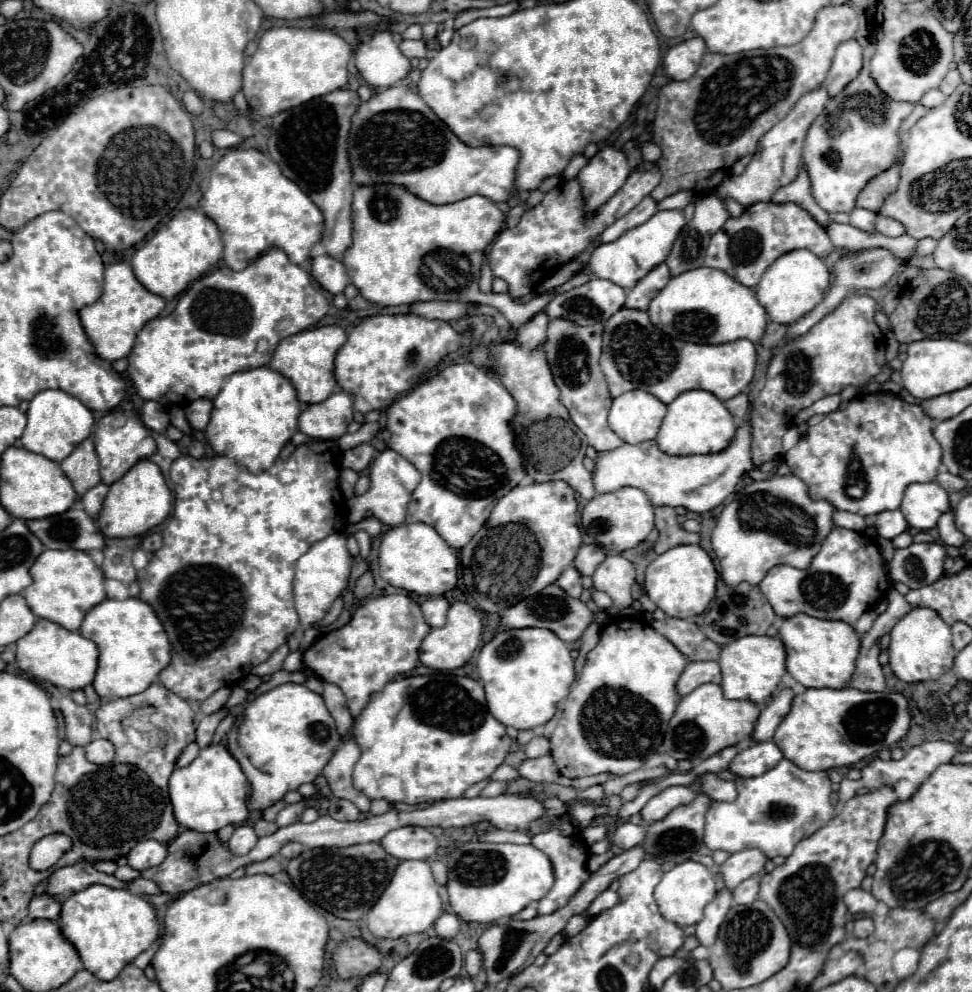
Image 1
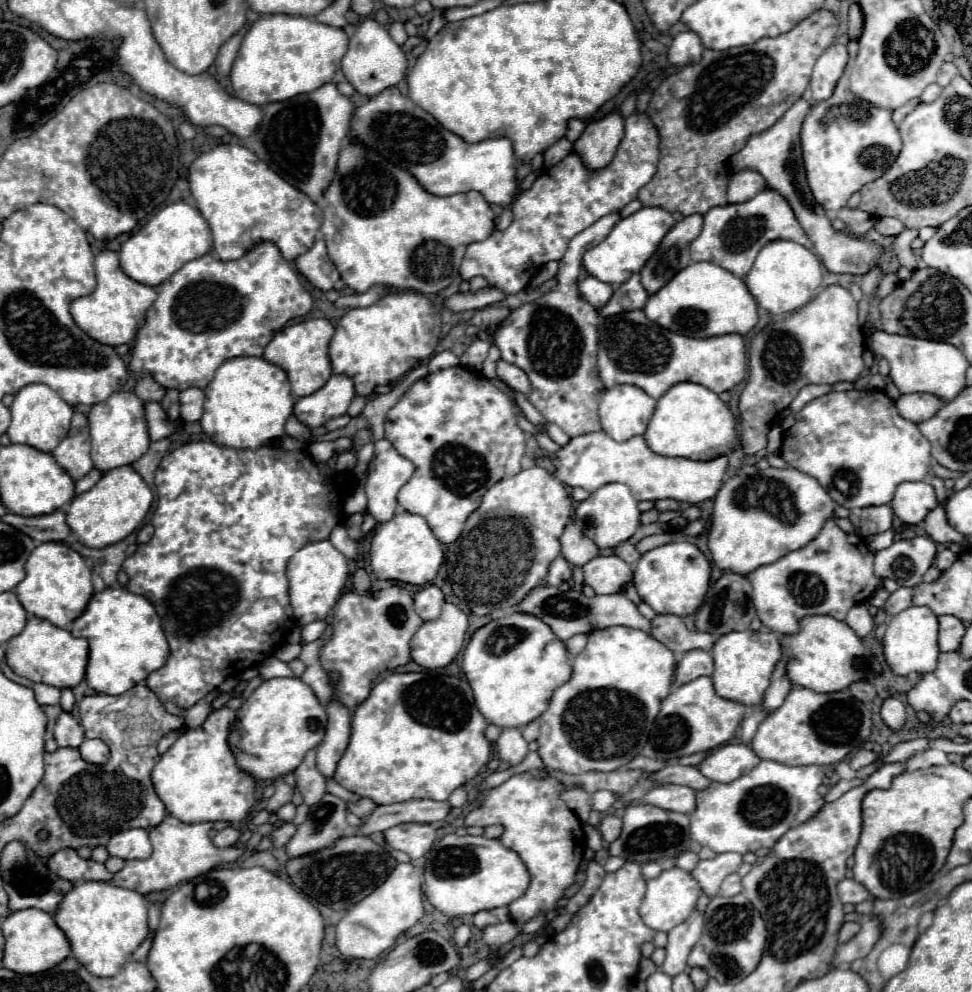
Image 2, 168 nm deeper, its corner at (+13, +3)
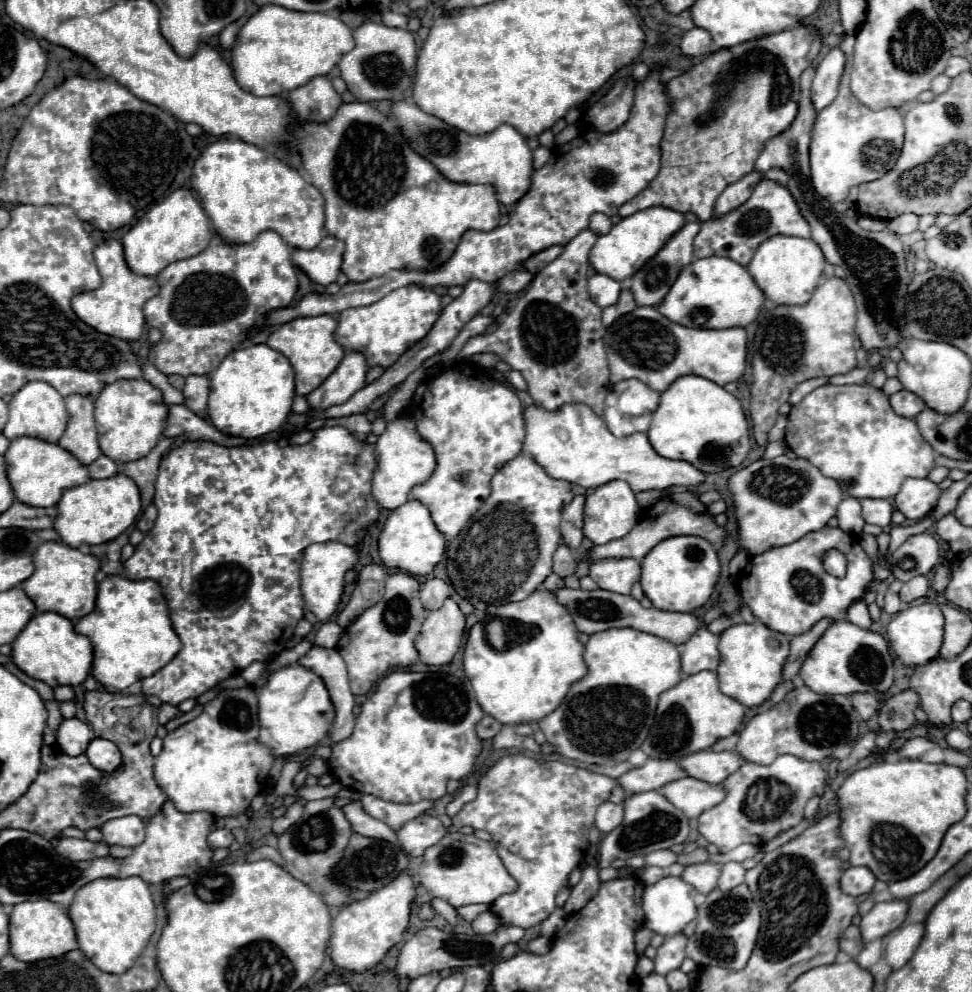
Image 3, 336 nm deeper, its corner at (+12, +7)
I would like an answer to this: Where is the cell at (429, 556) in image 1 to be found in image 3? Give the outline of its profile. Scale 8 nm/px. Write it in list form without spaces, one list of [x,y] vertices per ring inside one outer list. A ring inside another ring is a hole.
[[[409,500],[403,506],[395,508],[383,524],[379,536],[379,556],[385,566],[399,568],[413,576],[427,576],[433,572],[435,564],[445,554],[445,536],[437,530],[435,522],[425,504],[419,500]]]

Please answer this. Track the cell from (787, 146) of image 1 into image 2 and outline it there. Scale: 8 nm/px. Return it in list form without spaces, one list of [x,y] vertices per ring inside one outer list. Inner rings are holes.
[[[740,170],[736,174],[732,174],[730,184],[728,184],[728,202],[730,204],[738,204],[738,202],[746,202],[750,198],[754,198],[754,194],[762,192],[766,188],[766,182],[762,178],[762,174],[758,174],[756,170]]]

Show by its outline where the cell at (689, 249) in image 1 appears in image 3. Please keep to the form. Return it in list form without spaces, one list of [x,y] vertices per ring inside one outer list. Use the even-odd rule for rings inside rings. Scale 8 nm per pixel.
[[[699,222],[693,224],[685,224],[633,278],[631,278],[631,286],[629,290],[633,292],[635,304],[637,306],[659,306],[663,302],[663,298],[667,296],[669,288],[673,286],[673,282],[677,280],[677,274],[693,262],[693,238],[699,232]]]

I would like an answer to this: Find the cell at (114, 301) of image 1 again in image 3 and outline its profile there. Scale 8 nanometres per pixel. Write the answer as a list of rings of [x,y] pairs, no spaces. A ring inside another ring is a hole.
[[[107,240],[103,244],[99,244],[95,248],[95,260],[97,260],[97,268],[99,274],[103,278],[103,286],[91,292],[83,292],[77,294],[71,300],[71,308],[73,312],[89,326],[93,326],[95,330],[115,336],[115,338],[123,338],[123,340],[139,340],[145,328],[145,316],[143,316],[143,304],[153,298],[155,294],[159,294],[159,284],[155,278],[151,276],[139,276],[135,272],[129,270],[125,256],[123,256],[123,246],[119,240]]]

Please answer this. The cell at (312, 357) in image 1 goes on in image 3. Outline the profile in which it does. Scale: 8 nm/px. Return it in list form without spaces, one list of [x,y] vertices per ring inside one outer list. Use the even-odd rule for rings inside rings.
[[[329,314],[311,316],[311,318],[295,318],[293,322],[287,322],[287,324],[279,326],[279,330],[275,328],[275,330],[271,332],[271,336],[267,338],[267,344],[269,344],[273,350],[279,350],[283,356],[289,358],[289,362],[291,362],[291,366],[293,366],[293,370],[295,370],[295,392],[297,392],[297,394],[303,394],[303,396],[311,394],[311,392],[339,366],[339,362],[343,360],[345,350],[343,350],[343,348],[335,342],[335,338],[333,338],[335,328],[337,328],[337,322],[335,322],[335,318],[329,316]]]

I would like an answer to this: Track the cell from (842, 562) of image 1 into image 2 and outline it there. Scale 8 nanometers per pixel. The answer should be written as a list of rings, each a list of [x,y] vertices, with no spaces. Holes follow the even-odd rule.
[[[830,518],[808,546],[782,556],[778,562],[760,566],[746,578],[754,588],[752,598],[762,624],[780,634],[794,634],[802,616],[826,614],[844,620],[854,604],[870,600],[878,588],[872,562],[874,554],[868,550],[864,538],[842,532],[834,518]]]

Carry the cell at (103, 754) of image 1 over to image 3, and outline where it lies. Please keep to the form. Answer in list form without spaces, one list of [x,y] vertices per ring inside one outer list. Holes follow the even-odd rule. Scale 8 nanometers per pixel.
[[[105,738],[91,740],[85,756],[89,758],[89,762],[95,768],[99,768],[103,772],[113,772],[113,770],[117,770],[121,766],[121,752],[119,752],[119,748],[113,742],[105,740]]]

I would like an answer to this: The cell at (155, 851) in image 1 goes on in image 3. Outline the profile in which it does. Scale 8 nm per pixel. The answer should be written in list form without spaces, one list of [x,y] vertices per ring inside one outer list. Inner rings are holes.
[[[123,816],[107,820],[101,826],[103,840],[119,846],[139,846],[145,838],[145,822],[139,816]]]

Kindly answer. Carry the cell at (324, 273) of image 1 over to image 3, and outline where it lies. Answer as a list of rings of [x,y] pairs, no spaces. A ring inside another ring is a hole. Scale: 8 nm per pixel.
[[[325,236],[313,250],[293,250],[293,264],[299,266],[313,282],[327,286],[337,280],[343,250],[345,244],[339,238]]]

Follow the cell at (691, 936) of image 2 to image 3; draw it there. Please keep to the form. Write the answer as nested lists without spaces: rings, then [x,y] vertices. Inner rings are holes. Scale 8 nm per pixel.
[[[683,934],[665,938],[663,946],[657,948],[657,956],[653,960],[655,962],[655,974],[665,976],[667,972],[679,968],[683,958],[685,958],[685,944],[687,944],[687,938]]]

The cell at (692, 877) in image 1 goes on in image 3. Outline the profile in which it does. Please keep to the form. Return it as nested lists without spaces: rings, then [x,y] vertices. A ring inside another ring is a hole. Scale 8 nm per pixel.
[[[673,876],[661,878],[653,886],[645,886],[645,892],[643,892],[645,920],[643,920],[643,924],[661,936],[675,936],[675,934],[683,932],[683,928],[697,916],[697,906],[695,906],[693,894],[695,894],[693,886],[687,886],[687,882],[683,882],[681,878],[673,878]]]

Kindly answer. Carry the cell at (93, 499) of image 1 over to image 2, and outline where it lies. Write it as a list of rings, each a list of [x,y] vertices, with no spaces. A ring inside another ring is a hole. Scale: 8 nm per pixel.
[[[90,470],[90,474],[86,474],[84,478],[80,478],[80,480],[76,482],[76,494],[88,492],[100,478],[102,478],[102,474],[100,474],[98,470]]]

